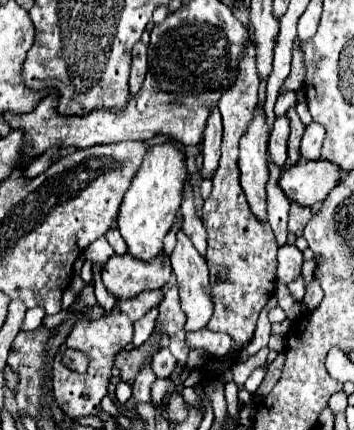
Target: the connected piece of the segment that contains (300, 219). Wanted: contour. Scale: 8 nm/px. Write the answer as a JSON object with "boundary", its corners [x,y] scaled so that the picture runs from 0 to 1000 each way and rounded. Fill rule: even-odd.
{"boundary":[[[828,474],[822,479],[822,488],[816,488],[816,540],[822,544],[833,544],[833,540],[845,540],[845,535],[856,535],[862,530],[862,521],[879,512],[879,484],[856,484],[856,479],[845,479],[845,474]]]}

